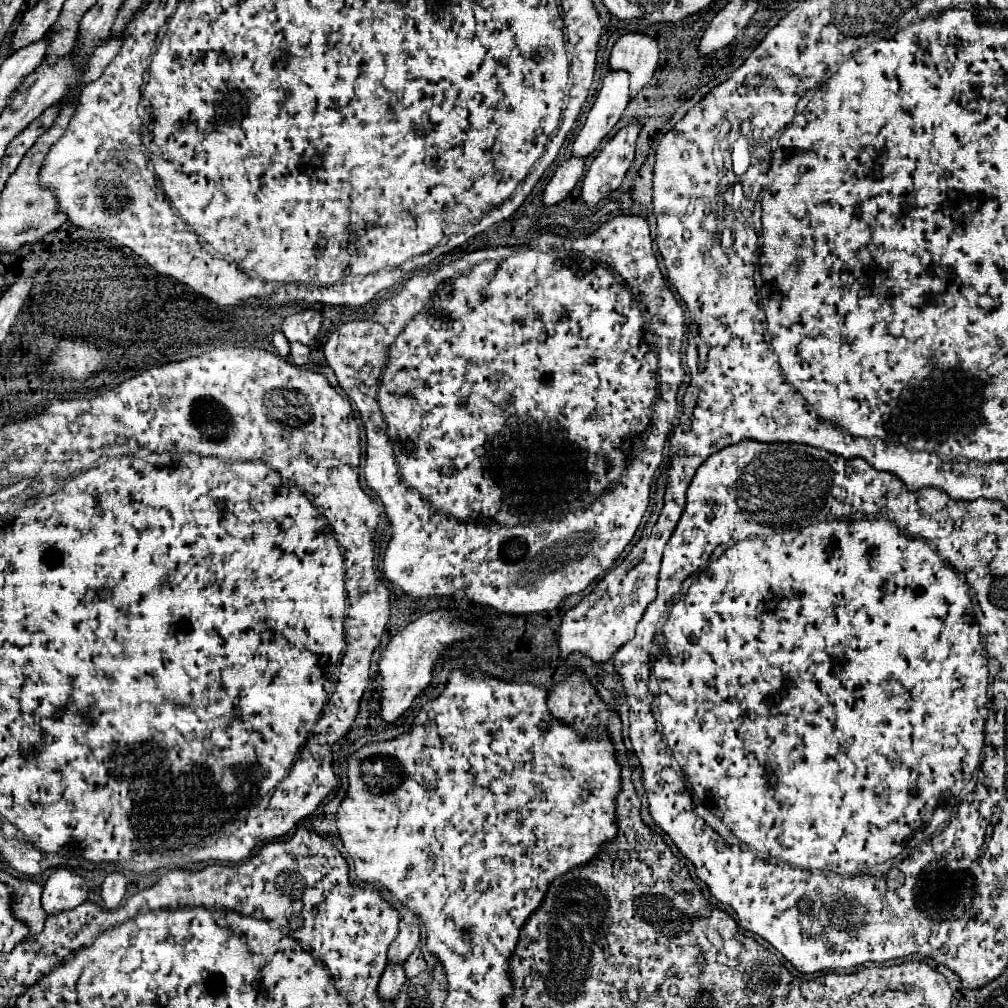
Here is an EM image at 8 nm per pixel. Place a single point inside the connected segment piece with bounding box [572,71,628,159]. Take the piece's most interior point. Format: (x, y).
(613, 97)

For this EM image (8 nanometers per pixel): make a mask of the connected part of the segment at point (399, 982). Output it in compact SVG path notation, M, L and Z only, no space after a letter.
M388 963L384 969L384 975L380 979L380 985L378 985L378 993L380 993L380 997L392 1001L404 983L406 983L404 965L390 965Z

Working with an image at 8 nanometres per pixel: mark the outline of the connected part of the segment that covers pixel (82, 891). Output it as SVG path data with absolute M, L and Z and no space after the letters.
M56 869L44 883L42 907L46 915L62 913L84 903L86 895L88 895L88 889L84 887L82 877L70 873L68 869Z

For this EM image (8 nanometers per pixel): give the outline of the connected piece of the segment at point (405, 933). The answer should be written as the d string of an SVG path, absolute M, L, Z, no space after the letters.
M418 925L402 927L398 937L392 941L392 945L388 949L388 961L390 963L404 963L408 959L408 955L412 955L412 951L416 949L418 941L420 941L420 927Z

